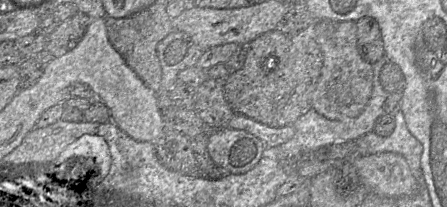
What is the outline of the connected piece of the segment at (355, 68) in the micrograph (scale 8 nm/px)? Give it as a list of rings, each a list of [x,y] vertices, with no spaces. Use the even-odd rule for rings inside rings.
[[[316,20],[314,30],[323,55],[323,65],[316,88],[312,93],[311,107],[322,116],[332,120],[356,117],[366,106],[373,89],[372,64],[366,62],[358,52],[356,22]]]

